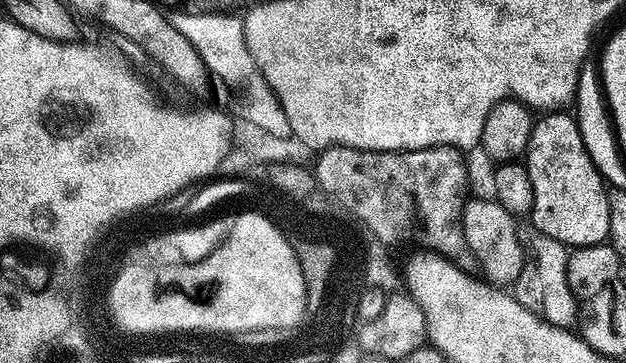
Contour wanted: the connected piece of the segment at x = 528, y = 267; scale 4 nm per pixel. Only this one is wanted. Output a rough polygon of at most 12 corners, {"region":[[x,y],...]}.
{"region":[[519,227],[524,259],[512,295],[548,323],[570,328],[567,245]]}

